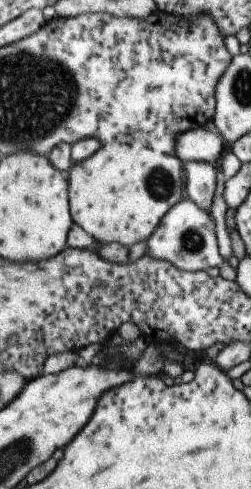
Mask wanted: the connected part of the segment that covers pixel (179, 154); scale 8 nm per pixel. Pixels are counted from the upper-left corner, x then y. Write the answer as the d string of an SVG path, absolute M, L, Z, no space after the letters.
M203 127L186 130L174 140L174 155L181 163L215 164L216 159L221 157L226 149L226 143L216 131L204 130Z

